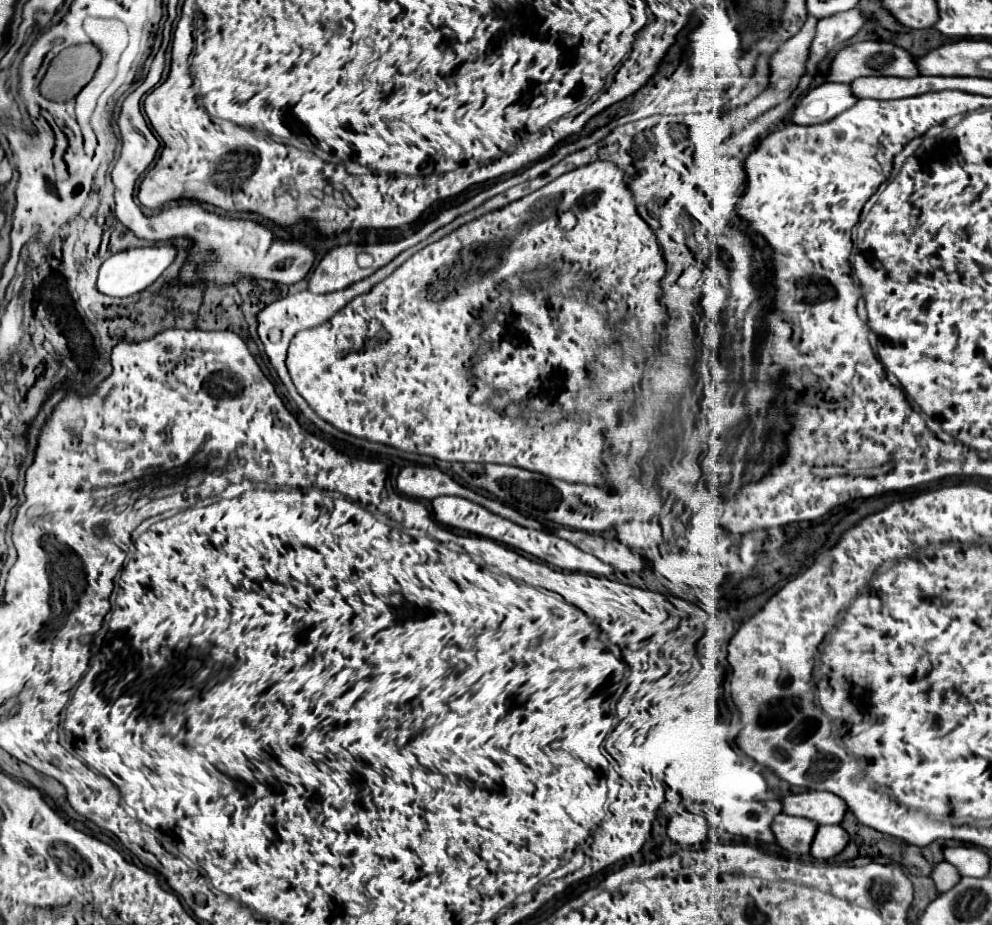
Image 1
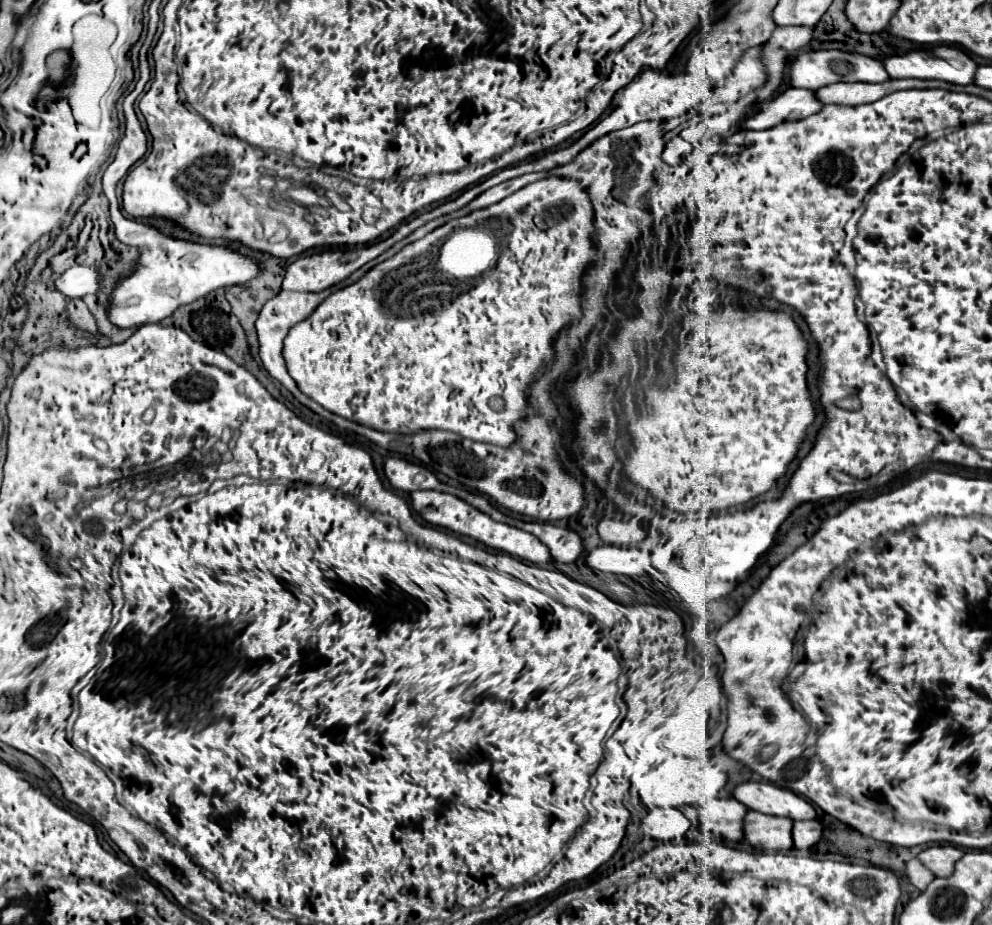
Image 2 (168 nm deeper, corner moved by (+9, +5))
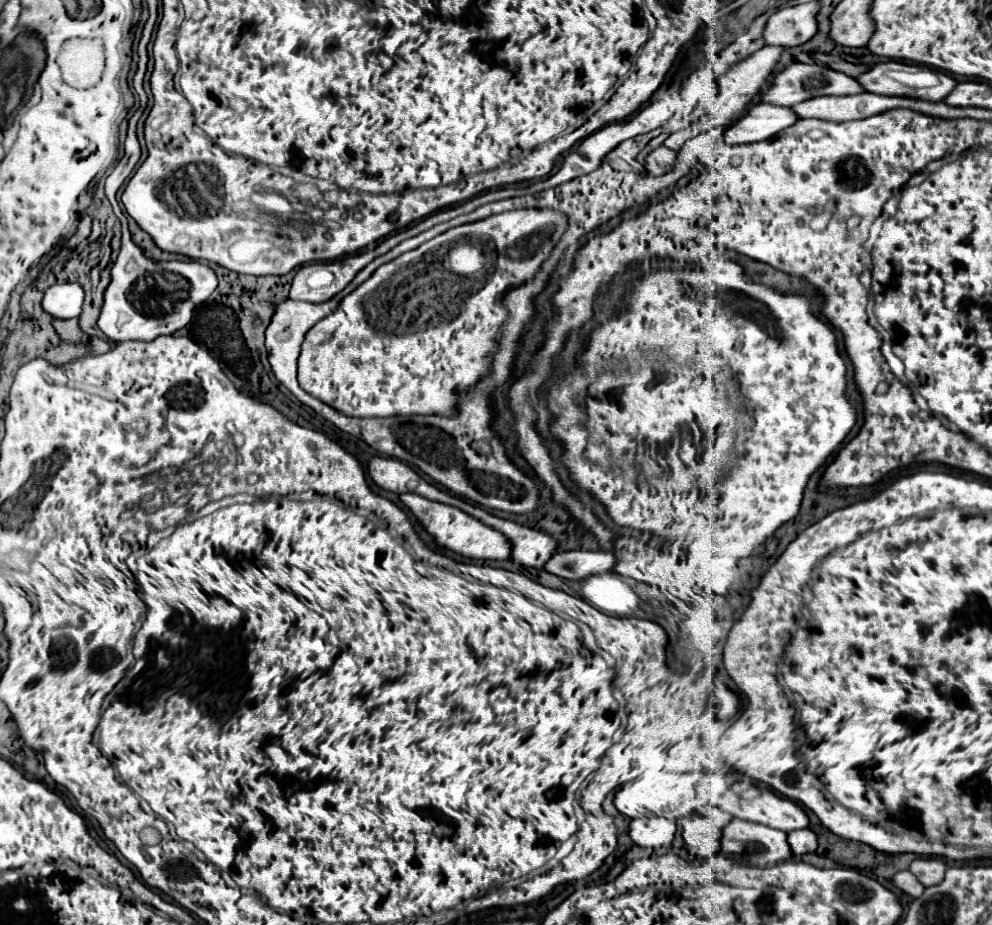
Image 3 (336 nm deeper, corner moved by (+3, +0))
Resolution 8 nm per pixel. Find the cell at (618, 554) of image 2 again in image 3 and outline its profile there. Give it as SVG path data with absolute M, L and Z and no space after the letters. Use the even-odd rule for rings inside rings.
M572 550L572 552L556 552L548 560L544 570L568 580L584 580L594 574L614 572L614 562L618 562L618 556L614 552Z

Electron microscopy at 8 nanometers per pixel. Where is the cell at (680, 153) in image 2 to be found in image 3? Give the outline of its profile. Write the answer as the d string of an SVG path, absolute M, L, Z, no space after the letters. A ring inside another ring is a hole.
M666 146L656 148L648 158L646 158L646 168L652 176L660 176L666 174L668 170L672 170L676 164L676 152L666 150Z

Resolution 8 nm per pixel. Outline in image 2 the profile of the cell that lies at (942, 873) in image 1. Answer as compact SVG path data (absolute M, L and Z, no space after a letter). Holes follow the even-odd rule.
M916 859L906 863L906 877L920 891L924 891L928 887L928 883L934 879L932 873L928 873L928 869L924 869L924 865L920 865Z

